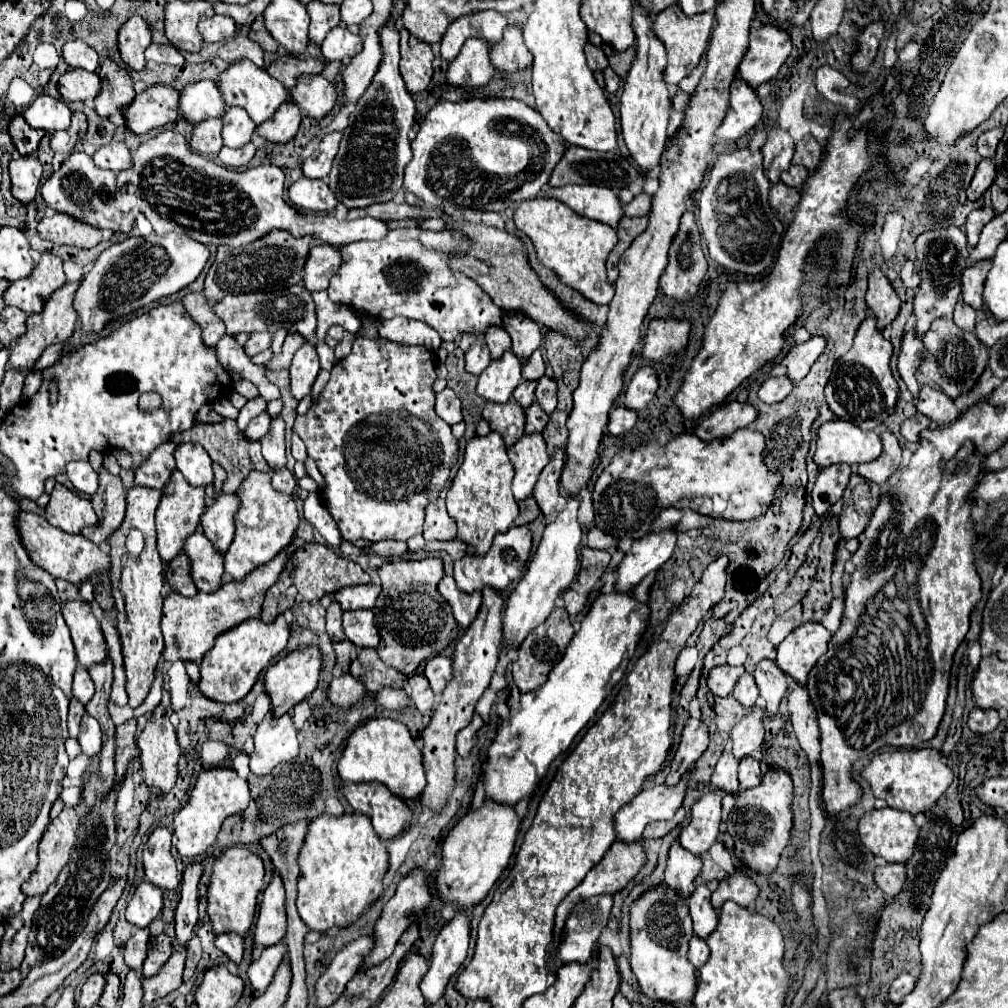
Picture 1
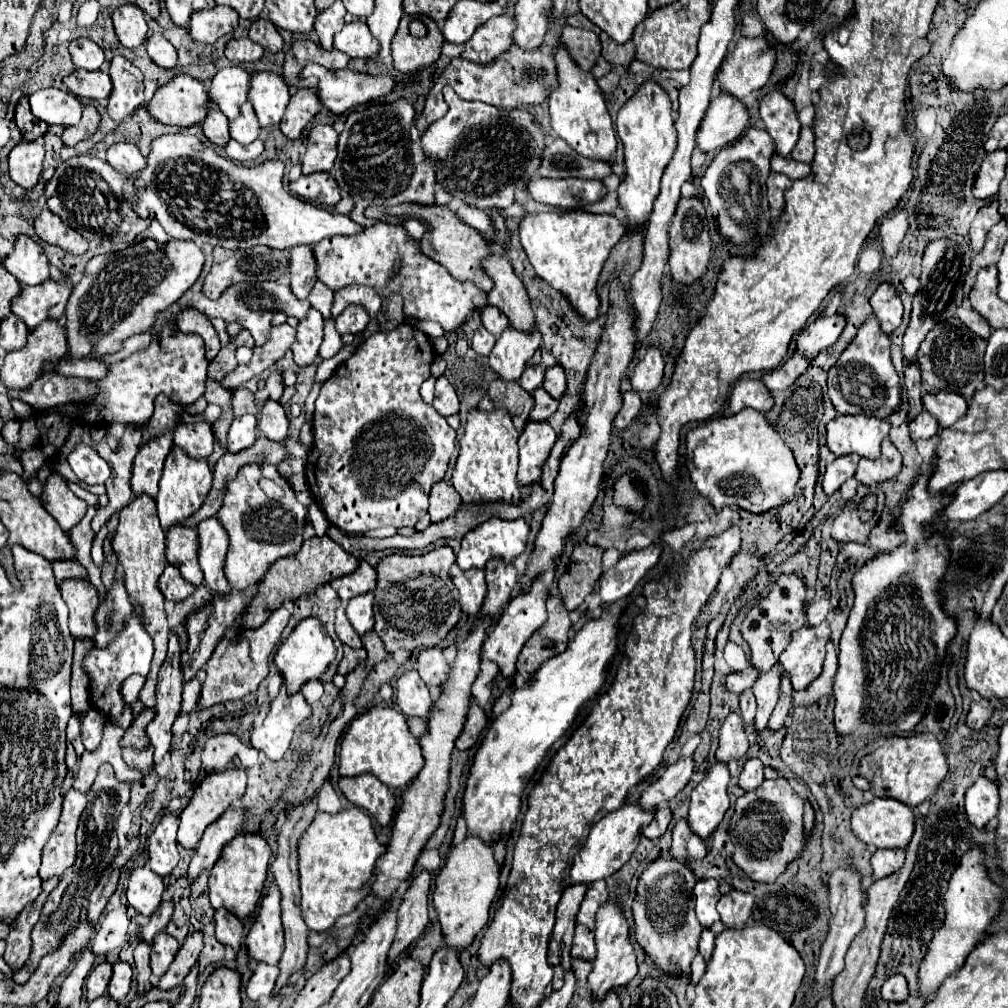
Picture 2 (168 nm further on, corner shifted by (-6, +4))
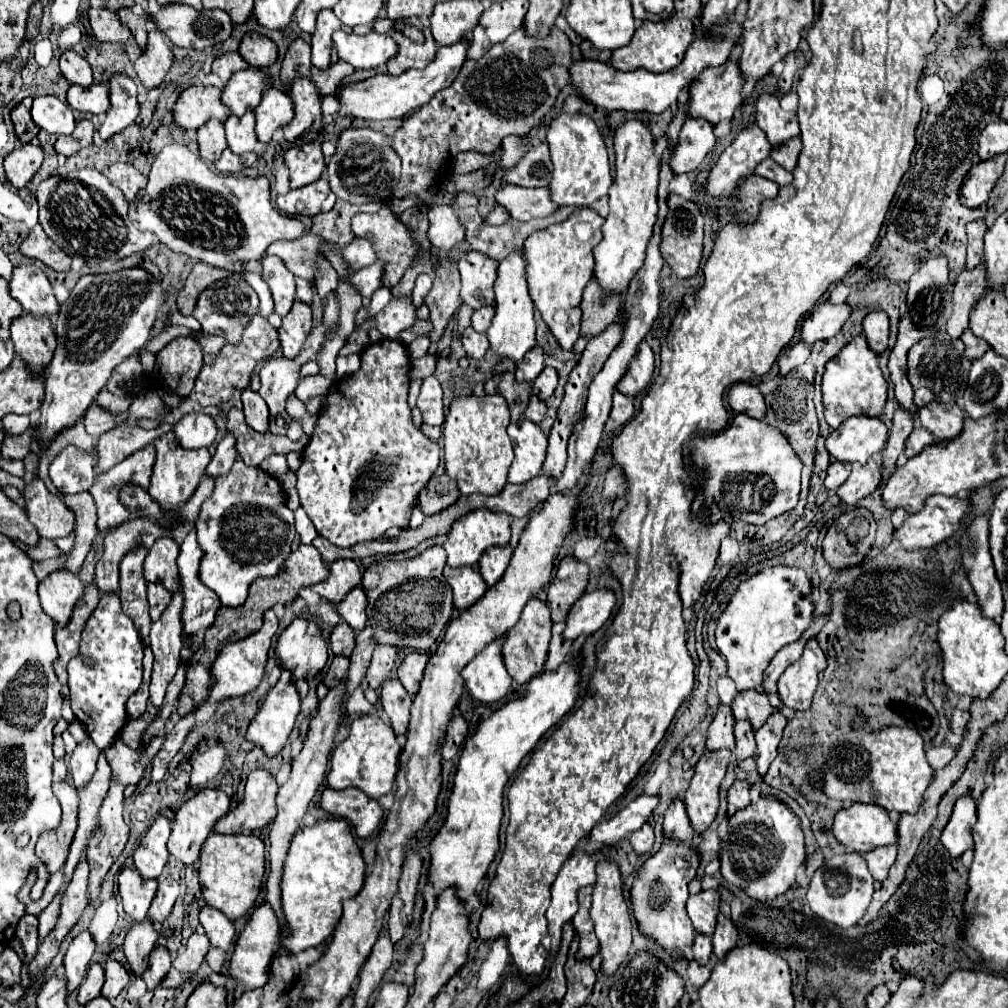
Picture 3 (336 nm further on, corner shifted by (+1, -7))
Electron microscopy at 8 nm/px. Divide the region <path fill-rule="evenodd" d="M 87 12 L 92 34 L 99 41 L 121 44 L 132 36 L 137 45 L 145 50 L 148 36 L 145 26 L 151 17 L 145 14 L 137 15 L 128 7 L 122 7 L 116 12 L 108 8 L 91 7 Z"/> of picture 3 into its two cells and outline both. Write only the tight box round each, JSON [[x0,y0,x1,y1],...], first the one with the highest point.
[[87,7,132,44],[116,7,149,50]]

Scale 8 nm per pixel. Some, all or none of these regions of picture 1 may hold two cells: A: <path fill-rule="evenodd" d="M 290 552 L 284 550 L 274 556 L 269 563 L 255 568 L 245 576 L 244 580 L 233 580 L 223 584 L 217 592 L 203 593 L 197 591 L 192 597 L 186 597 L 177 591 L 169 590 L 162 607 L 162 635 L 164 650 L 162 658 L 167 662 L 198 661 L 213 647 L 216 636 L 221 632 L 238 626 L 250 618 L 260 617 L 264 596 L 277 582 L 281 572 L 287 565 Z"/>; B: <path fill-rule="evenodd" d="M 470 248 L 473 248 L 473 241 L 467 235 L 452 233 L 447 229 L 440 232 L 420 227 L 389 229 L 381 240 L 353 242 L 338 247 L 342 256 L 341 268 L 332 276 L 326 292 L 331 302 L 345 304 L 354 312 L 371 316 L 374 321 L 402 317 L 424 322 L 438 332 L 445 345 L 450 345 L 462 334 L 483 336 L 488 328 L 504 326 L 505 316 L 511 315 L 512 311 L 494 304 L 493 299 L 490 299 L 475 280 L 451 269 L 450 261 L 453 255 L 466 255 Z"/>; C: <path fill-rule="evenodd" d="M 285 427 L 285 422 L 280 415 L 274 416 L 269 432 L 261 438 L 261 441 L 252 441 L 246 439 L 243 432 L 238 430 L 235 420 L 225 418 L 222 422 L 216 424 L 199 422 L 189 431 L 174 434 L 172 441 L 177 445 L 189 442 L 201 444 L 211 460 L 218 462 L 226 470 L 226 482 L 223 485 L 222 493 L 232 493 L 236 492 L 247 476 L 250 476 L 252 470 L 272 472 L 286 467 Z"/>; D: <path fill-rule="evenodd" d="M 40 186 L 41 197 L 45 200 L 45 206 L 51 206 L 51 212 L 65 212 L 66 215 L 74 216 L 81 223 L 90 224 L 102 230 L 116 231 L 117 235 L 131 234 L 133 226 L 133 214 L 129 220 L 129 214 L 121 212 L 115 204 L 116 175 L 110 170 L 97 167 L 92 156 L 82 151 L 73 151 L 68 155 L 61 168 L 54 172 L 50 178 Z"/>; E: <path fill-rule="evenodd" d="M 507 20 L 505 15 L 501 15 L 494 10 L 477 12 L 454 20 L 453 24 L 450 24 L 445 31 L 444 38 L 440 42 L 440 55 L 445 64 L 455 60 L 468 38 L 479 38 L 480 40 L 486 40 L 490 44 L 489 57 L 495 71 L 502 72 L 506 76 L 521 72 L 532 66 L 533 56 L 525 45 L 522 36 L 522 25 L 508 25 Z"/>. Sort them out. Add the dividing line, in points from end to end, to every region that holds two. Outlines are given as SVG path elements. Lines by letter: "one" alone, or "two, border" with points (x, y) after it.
A: one
B: one
C: two, border (260, 441), (262, 456), (270, 470)
D: one
E: two, border (508, 25), (504, 28), (501, 38), (490, 45)

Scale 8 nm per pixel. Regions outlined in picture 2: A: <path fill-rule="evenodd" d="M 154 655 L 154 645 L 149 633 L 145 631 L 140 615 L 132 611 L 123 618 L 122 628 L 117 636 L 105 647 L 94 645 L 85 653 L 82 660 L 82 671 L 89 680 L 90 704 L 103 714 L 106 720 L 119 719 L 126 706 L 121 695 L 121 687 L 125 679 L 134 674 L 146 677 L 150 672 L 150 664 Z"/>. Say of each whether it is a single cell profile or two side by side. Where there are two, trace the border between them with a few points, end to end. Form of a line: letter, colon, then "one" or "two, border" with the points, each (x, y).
A: one

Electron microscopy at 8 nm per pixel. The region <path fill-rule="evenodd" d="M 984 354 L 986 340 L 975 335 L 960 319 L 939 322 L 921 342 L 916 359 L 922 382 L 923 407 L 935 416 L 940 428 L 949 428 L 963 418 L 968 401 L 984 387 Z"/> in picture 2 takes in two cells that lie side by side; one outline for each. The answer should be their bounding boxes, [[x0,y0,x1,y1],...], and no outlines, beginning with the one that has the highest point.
[[916,319,986,401],[922,392,968,428]]

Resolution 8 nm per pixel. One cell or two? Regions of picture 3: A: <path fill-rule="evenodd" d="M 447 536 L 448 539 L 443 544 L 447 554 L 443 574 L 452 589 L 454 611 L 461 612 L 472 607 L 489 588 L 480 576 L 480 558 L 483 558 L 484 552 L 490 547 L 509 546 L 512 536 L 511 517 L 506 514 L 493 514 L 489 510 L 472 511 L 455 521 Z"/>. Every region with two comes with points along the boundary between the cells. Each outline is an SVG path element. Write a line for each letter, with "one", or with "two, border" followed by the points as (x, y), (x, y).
A: two, border (446, 564), (453, 567), (478, 564)

